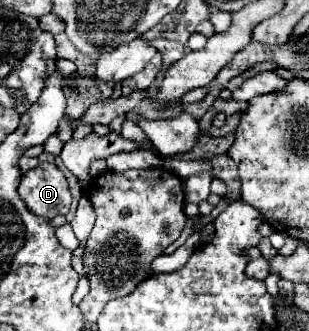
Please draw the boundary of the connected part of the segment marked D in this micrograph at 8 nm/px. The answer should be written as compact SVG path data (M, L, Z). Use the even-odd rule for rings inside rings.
M39 163L35 169L27 171L21 179L19 195L29 211L49 219L65 215L71 205L67 177L55 163Z

